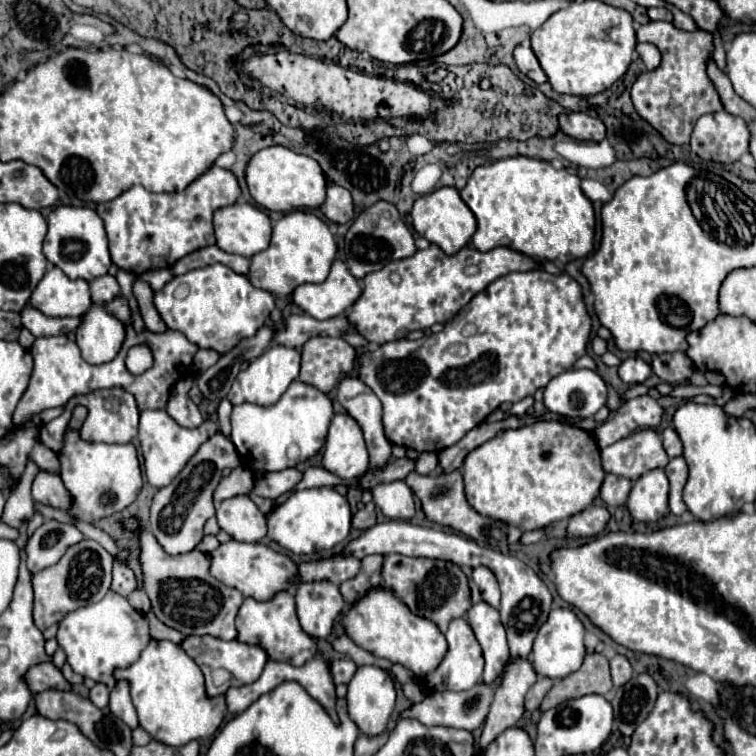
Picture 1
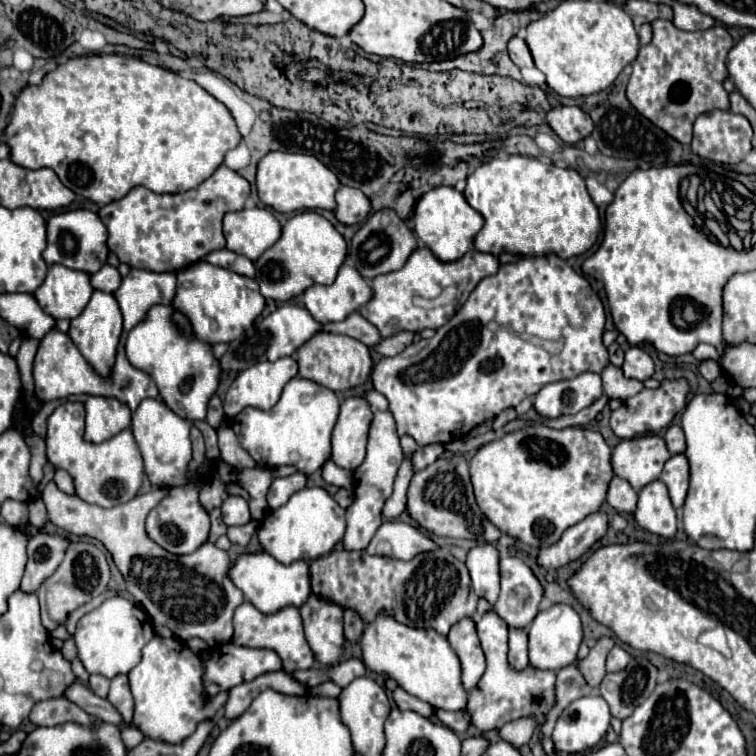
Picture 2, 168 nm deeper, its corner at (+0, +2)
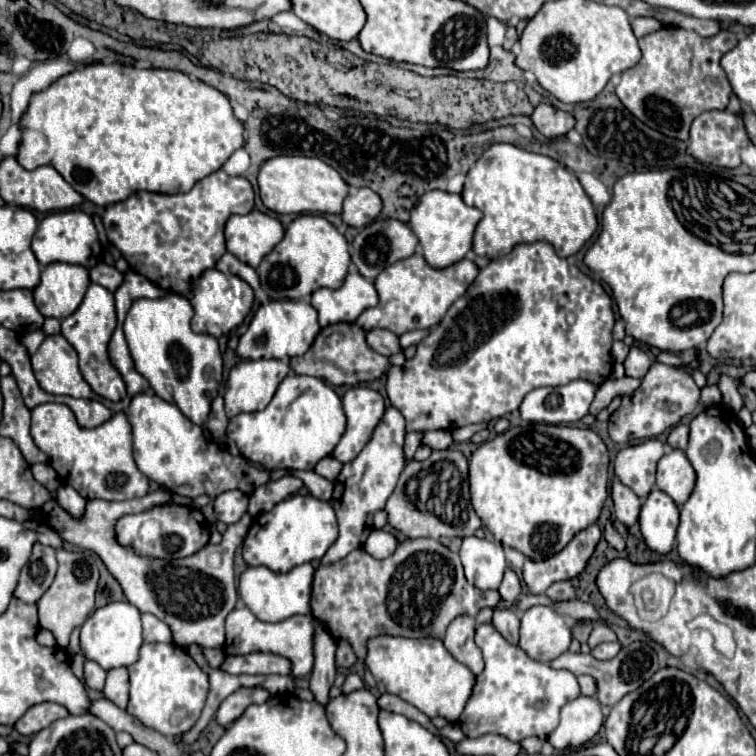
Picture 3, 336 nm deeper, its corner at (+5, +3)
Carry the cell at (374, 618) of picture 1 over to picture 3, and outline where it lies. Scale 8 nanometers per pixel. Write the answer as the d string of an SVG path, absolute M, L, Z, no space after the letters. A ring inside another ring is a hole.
M376 636L376 640L368 642L366 666L376 678L378 690L396 694L398 698L416 706L428 718L442 716L448 722L458 722L472 688L476 684L476 676L460 664L436 638L400 638L400 636Z

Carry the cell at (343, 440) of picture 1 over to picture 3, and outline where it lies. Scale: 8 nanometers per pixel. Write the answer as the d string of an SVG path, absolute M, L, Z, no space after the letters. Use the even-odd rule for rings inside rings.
M356 386L344 394L342 404L346 410L348 428L338 446L334 448L332 456L344 464L354 460L360 454L360 450L368 444L374 428L384 416L386 400L380 392L368 386Z

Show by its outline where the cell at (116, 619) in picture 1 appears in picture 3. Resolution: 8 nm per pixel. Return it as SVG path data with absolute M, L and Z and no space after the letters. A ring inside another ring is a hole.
M110 602L102 608L98 608L80 630L80 644L82 652L88 660L98 662L104 670L118 668L118 666L130 666L138 660L138 650L142 646L142 622L140 622L140 610L132 606L130 602Z

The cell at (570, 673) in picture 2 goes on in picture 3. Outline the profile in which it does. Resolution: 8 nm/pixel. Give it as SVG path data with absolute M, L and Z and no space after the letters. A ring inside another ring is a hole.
M578 676L578 682L584 696L596 696L596 680L592 676Z

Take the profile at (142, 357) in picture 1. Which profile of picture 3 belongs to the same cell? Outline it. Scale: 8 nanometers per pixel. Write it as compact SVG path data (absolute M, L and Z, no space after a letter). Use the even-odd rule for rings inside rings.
M164 294L162 298L138 298L128 310L124 334L136 364L136 370L150 382L152 390L170 402L166 386L174 386L172 402L188 420L202 426L210 414L210 404L218 396L222 382L222 362L218 340L210 334L196 334L190 326L194 316L192 304L180 294Z

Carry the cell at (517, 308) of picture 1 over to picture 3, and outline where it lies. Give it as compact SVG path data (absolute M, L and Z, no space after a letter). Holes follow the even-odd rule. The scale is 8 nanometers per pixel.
M520 244L510 254L492 260L482 268L468 292L446 312L444 320L418 344L412 360L402 368L388 370L386 392L394 408L406 418L406 430L456 430L466 424L498 420L518 410L522 398L534 388L562 386L572 380L588 380L600 386L612 374L612 300L600 282L594 282L578 266L560 258L552 244ZM574 314L574 322L568 316Z

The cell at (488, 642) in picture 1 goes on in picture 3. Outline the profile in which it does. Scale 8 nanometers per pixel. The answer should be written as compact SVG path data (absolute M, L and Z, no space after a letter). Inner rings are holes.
M492 624L478 626L476 644L484 654L486 666L458 720L462 732L468 738L498 734L512 742L522 742L530 736L546 740L558 724L562 706L580 696L576 676L568 670L554 670L548 668L548 664L528 658L520 646L510 644L496 628L492 628Z

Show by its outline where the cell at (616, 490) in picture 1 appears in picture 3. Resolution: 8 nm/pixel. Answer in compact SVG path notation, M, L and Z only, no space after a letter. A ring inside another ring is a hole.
M614 482L612 486L612 500L614 500L614 514L624 526L634 526L638 522L638 514L642 508L642 500L624 484Z

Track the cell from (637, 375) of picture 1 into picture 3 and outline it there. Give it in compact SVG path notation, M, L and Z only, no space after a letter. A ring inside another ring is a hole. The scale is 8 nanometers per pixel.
M632 346L630 354L628 354L626 362L624 362L624 368L626 368L628 376L632 376L632 378L644 378L646 372L648 372L648 368L650 368L650 364L652 362L646 356L646 352L640 350L640 348L636 348L636 346Z

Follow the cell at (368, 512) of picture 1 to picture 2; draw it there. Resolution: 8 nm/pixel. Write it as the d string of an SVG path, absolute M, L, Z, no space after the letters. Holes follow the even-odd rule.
M375 389L365 391L363 397L367 399L371 411L373 411L373 421L369 427L369 445L367 445L367 457L365 461L353 471L353 479L355 479L355 503L351 507L347 507L345 515L347 515L347 531L343 537L343 545L345 549L365 549L365 545L369 545L371 537L375 535L375 531L381 525L381 509L385 499L391 495L393 491L393 479L397 475L397 469L403 461L403 451L399 445L399 437L395 431L395 421L393 415L387 409L387 401L381 393L377 393Z

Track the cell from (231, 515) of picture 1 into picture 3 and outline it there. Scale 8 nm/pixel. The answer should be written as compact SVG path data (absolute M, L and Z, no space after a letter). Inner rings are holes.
M240 490L224 492L214 500L214 514L224 524L234 524L248 510L248 496Z

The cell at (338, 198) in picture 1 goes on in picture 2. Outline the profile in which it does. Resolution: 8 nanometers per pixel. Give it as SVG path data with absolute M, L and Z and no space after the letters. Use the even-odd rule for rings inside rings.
M341 187L335 195L337 207L335 207L335 217L343 225L355 225L355 223L365 223L365 217L371 211L369 199L353 187Z

